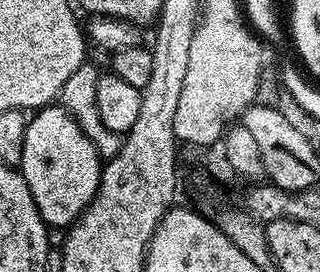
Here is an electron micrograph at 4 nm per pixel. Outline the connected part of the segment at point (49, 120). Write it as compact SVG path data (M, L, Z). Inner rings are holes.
M63 107L40 108L27 119L20 171L22 177L28 182L28 190L32 190L32 198L36 202L42 220L51 229L69 229L70 225L85 212L87 206L94 200L96 190L100 186L103 163L103 159L98 156L97 147Z

